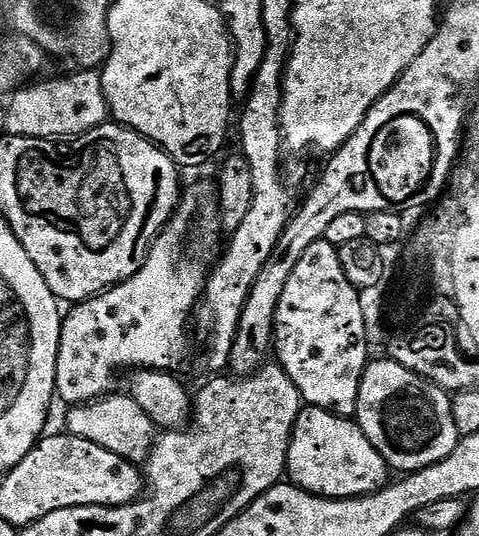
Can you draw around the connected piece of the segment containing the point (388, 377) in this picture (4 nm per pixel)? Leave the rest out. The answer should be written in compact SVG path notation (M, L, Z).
M389 357L368 362L359 382L354 418L373 449L399 473L420 471L453 453L460 434L451 412L451 395Z

